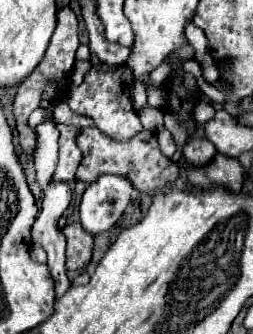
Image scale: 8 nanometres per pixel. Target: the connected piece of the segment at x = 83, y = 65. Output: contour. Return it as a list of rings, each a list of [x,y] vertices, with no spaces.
[[[76,60],[75,62],[76,66],[74,64],[74,67],[69,75],[69,80],[72,85],[79,86],[84,80],[84,76],[88,72],[88,69],[90,69],[91,64],[88,60]]]

